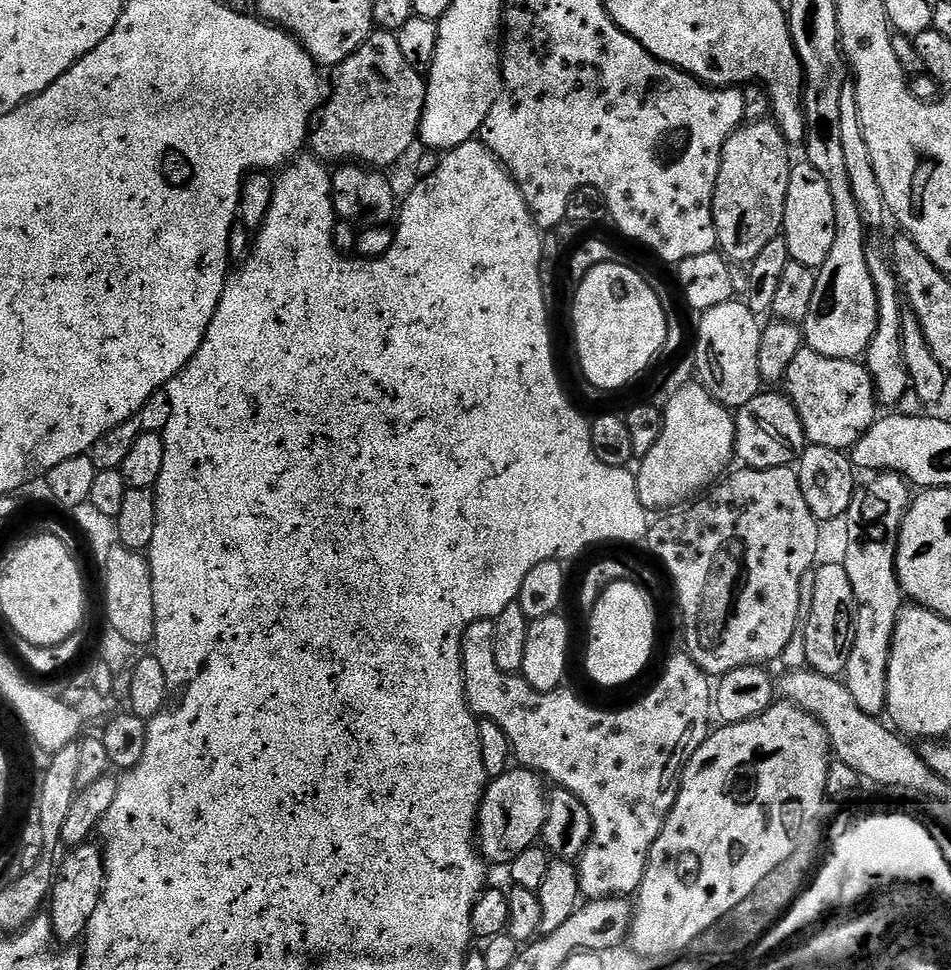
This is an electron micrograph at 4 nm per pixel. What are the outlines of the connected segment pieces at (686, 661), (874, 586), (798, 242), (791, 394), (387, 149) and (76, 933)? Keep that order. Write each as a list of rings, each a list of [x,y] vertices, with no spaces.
[[[476,620],[470,626],[466,626],[466,634],[462,634],[462,674],[464,675],[464,696],[468,700],[470,710],[480,720],[498,722],[498,726],[502,726],[502,731],[505,732],[512,747],[515,763],[521,768],[537,772],[545,781],[553,780],[551,783],[555,787],[565,788],[570,794],[574,794],[580,799],[582,806],[586,806],[592,819],[592,836],[578,857],[581,897],[585,901],[611,900],[628,898],[639,892],[640,883],[646,874],[646,862],[650,850],[654,846],[654,842],[658,842],[658,834],[662,834],[662,826],[674,806],[676,795],[680,793],[680,773],[683,772],[685,764],[690,762],[690,758],[696,753],[698,746],[702,746],[702,742],[710,734],[708,723],[713,723],[714,720],[714,684],[708,673],[703,672],[687,654],[672,656],[664,668],[664,677],[649,690],[648,696],[642,697],[637,704],[632,704],[629,708],[620,708],[617,712],[603,712],[600,708],[591,708],[586,701],[579,700],[572,692],[564,692],[565,690],[539,692],[534,690],[534,686],[530,686],[530,682],[524,680],[523,675],[498,670],[498,662],[494,659],[494,620]]]
[[[881,472],[869,480],[872,481],[865,488],[864,485],[857,487],[848,507],[848,515],[842,520],[842,563],[850,577],[850,586],[854,586],[856,599],[854,650],[850,650],[850,662],[846,662],[842,679],[854,697],[854,702],[858,702],[858,708],[880,718],[888,707],[888,667],[894,630],[906,604],[896,573],[896,556],[900,527],[912,505],[914,492],[907,479],[898,472]]]
[[[806,162],[793,163],[790,170],[790,186],[786,186],[782,229],[786,246],[790,246],[791,263],[820,269],[826,262],[826,258],[830,258],[835,233],[834,198],[830,194],[830,186],[826,186],[826,178],[822,178],[822,174],[818,174],[818,170],[814,170],[814,166]]]
[[[804,346],[790,362],[782,384],[788,387],[786,395],[798,410],[804,438],[809,445],[850,450],[878,418],[878,401],[872,375],[863,363],[856,360],[826,358],[813,348]]]
[[[373,30],[366,42],[362,42],[362,46],[358,46],[358,50],[350,54],[350,58],[336,65],[331,76],[332,97],[323,101],[318,123],[310,132],[311,155],[321,162],[359,162],[377,170],[391,169],[405,159],[407,151],[412,144],[417,143],[420,135],[428,86],[421,72],[414,70],[414,66],[406,62],[406,57],[398,46],[396,33]]]
[[[95,843],[75,845],[65,856],[63,854],[55,871],[50,895],[50,919],[52,933],[64,946],[75,945],[87,933],[90,918],[94,910],[98,910],[98,902],[104,893],[104,853],[101,845]]]

